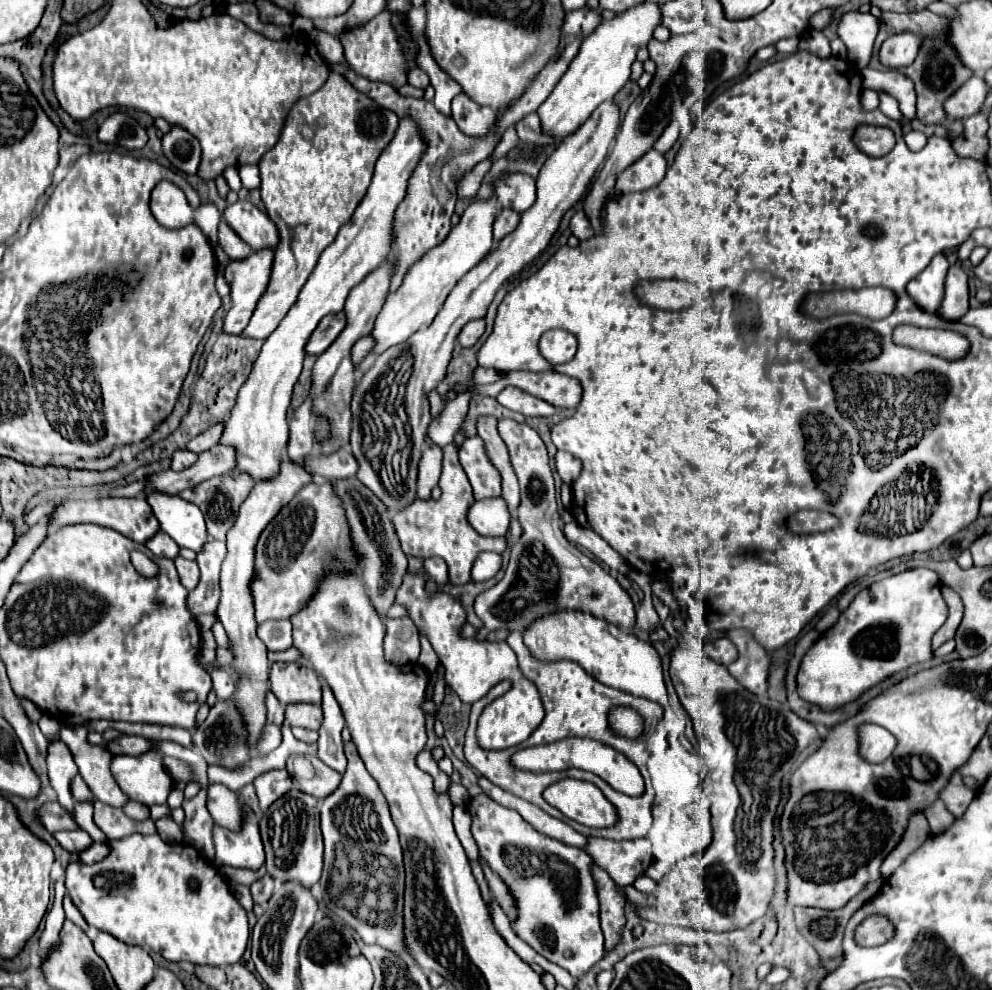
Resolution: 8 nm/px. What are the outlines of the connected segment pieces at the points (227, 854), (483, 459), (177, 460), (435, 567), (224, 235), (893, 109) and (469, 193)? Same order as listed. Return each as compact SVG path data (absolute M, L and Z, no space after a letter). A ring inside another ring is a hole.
M249 811L245 815L245 823L239 833L225 831L215 825L213 843L215 843L215 861L219 865L257 871L265 861L259 827L253 813Z
M479 437L465 439L465 443L459 447L459 461L469 477L475 501L501 495L499 471L489 463Z
M177 449L177 451L173 453L171 469L173 469L173 471L183 471L185 467L191 467L195 461L197 461L197 453L193 453L193 451L189 451L189 449Z
M439 557L425 559L423 561L423 571L427 575L431 575L439 585L445 585L447 583L447 567L445 567L445 561L443 559L439 559Z
M225 221L219 223L219 245L229 255L229 259L245 259L251 253L251 247L241 237L237 237Z
M879 91L879 111L885 113L887 117L895 119L895 121L903 119L903 115L901 115L901 111L897 107L897 101L891 95L887 95L885 91Z
M491 158L483 160L478 163L467 176L465 176L459 183L457 191L458 198L471 198L475 196L477 190L480 188L480 183L484 175L490 170L492 166Z

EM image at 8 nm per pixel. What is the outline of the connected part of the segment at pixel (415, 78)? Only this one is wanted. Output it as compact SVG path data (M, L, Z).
M415 67L415 69L411 69L411 71L409 71L407 81L409 81L413 87L419 87L419 89L429 87L429 77L427 77L427 75L425 75L425 71L421 71L419 67Z

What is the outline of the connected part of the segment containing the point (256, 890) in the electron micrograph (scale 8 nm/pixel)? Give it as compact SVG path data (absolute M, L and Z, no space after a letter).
M269 875L261 877L259 881L255 881L255 883L251 885L253 901L255 901L257 905L267 905L267 901L269 901L271 895L273 895L273 887L275 887L275 881L269 879Z

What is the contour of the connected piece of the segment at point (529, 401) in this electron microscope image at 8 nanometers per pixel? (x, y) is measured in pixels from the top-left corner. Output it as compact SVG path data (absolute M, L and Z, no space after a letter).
M517 387L503 389L497 395L497 401L503 407L507 407L511 411L517 411L517 413L521 413L525 417L551 417L555 413L555 409L549 403L545 403L543 399L537 399L537 397L525 393L525 391L517 389Z

